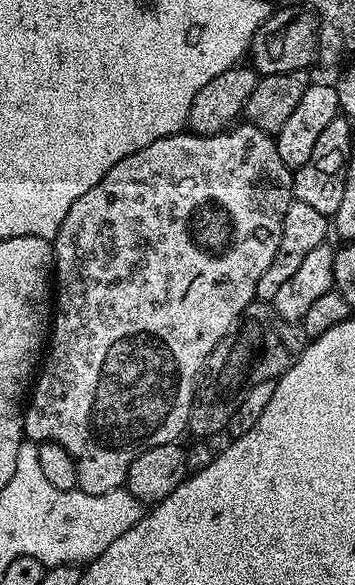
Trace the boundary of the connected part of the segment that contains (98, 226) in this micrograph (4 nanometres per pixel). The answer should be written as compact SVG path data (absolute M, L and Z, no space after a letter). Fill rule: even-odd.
M236 124L227 130L223 130L220 134L181 132L166 136L162 140L154 140L154 144L126 156L126 160L118 160L118 164L114 164L114 168L110 168L110 172L106 172L106 176L102 176L102 180L98 180L98 184L94 184L94 188L90 188L90 192L86 192L86 196L78 196L78 200L74 200L70 212L66 212L66 220L62 220L62 228L58 228L54 239L54 313L50 323L50 345L47 347L42 369L31 387L30 397L27 399L22 413L25 439L51 440L62 444L62 448L66 448L66 452L70 452L70 456L74 460L74 468L78 468L79 489L85 490L88 494L101 494L102 492L121 489L127 483L128 469L130 464L134 464L136 457L158 444L177 441L181 437L179 434L188 430L188 417L192 411L192 397L196 394L198 375L203 371L205 360L210 356L212 349L232 331L236 321L244 315L244 310L256 298L258 280L262 280L262 272L266 272L266 268L270 268L274 256L278 252L278 244L282 240L282 220L286 220L286 212L294 201L292 176L293 171L289 170L286 164L282 164L282 156L278 156L278 148L273 135L262 132L256 126Z

